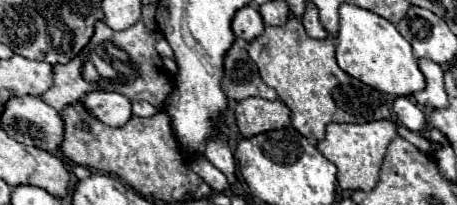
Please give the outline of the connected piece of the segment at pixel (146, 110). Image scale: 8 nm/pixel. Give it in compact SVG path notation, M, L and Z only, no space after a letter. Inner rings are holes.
M133 101L133 113L139 115L139 117L151 117L151 115L155 115L159 111L165 111L165 109L157 109L147 101Z

